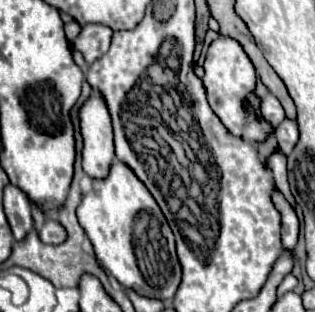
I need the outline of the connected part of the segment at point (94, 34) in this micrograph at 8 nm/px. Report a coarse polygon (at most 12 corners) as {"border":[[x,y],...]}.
{"border":[[84,25],[72,43],[86,63],[108,49],[112,29]]}

